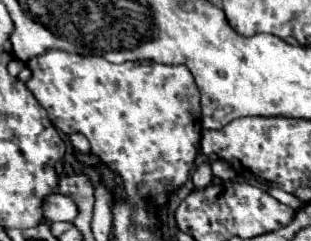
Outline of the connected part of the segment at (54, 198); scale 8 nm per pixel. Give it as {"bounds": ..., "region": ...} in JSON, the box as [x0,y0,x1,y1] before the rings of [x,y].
{"bounds":[44,193,78,223],"region":[[[54,193],[50,197],[44,199],[44,217],[48,219],[48,223],[54,223],[54,221],[74,221],[76,215],[78,215],[78,209],[76,209],[76,203],[62,195],[62,193]]]}

